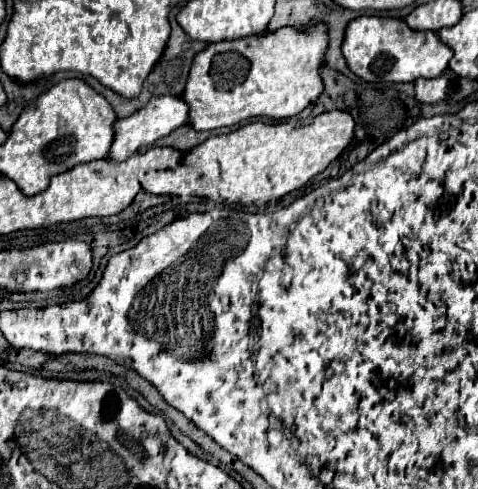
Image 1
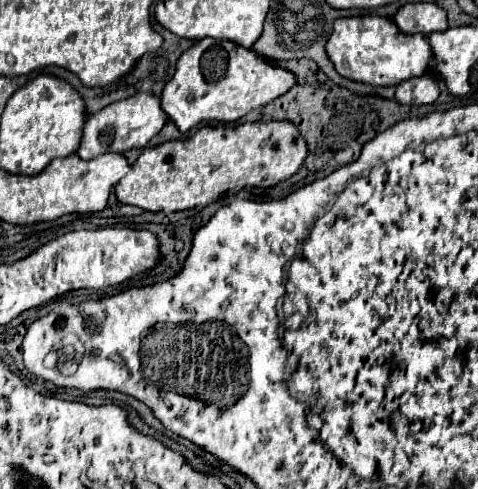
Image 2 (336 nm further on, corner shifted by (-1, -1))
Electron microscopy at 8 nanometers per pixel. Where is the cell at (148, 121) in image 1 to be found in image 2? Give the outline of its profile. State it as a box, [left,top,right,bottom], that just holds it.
[78,94,168,160]

